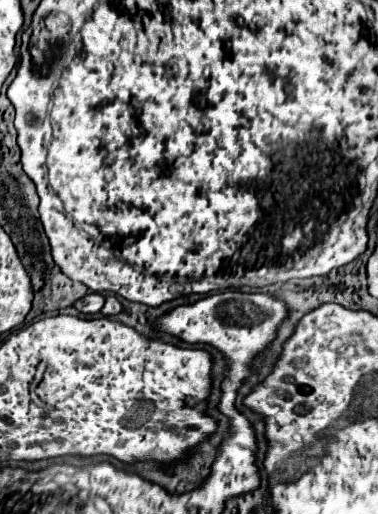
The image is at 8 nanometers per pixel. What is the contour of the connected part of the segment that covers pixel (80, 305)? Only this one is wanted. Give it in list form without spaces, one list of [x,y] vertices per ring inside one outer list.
[[[88,294],[74,304],[74,308],[82,314],[98,314],[102,306],[104,306],[104,296],[100,294]]]

